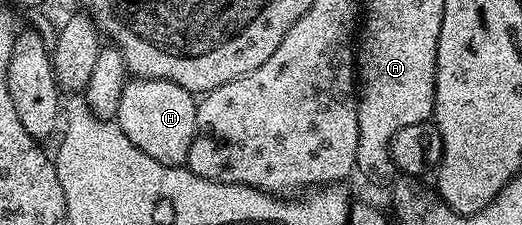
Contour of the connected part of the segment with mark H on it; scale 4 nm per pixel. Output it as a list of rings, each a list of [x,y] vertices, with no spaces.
[[[133,77],[123,84],[114,121],[130,144],[146,152],[150,160],[167,166],[183,166],[188,160],[190,144],[194,144],[197,105],[197,99],[184,86],[170,80]]]

